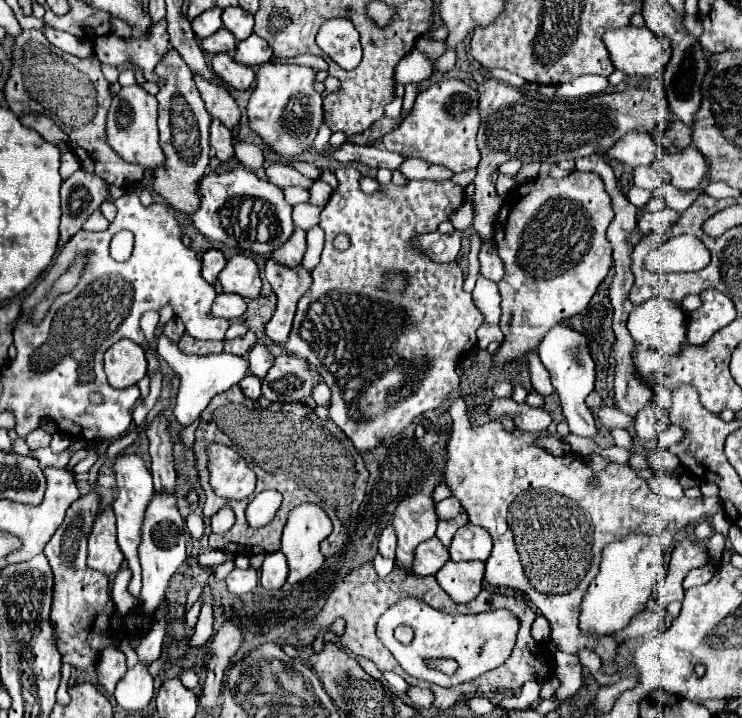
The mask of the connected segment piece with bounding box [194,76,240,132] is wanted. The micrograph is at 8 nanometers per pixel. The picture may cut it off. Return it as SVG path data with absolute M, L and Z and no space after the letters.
M196 76L194 80L196 80L196 86L200 90L200 96L202 96L212 120L220 120L230 132L234 132L240 126L240 110L238 110L236 100L228 94L228 90L224 86L210 84L210 82L202 80L200 76Z

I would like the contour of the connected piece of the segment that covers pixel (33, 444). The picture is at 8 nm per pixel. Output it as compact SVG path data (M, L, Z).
M36 428L34 432L30 432L30 434L26 436L26 444L28 444L32 450L42 448L42 446L50 446L50 440L52 440L52 434L48 434L48 432L42 430L42 428Z

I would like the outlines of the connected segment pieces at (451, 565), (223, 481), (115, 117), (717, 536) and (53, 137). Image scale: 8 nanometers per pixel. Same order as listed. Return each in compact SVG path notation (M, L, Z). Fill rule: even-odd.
M448 560L438 572L436 580L456 604L474 600L482 590L484 562L452 562Z
M208 444L210 486L218 496L242 500L254 492L256 474L246 460L224 444Z
M128 86L128 88L122 88L112 98L112 106L106 118L106 134L108 134L110 148L114 148L114 152L118 152L122 160L132 164L142 164L142 168L148 172L154 172L154 168L158 168L158 164L164 162L164 152L158 144L156 108L158 108L158 102L154 96L144 92L140 86Z
M714 532L714 536L708 540L708 556L710 556L712 564L716 564L716 560L722 558L724 544L726 544L726 536L720 532Z
M22 116L20 122L26 126L26 128L32 128L36 130L48 144L54 144L54 146L60 146L62 142L66 142L66 134L48 118L48 116Z

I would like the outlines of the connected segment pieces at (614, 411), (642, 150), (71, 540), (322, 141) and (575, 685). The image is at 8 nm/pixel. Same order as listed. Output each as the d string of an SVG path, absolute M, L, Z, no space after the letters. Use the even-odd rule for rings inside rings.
M598 408L592 412L594 418L598 420L598 426L602 430L610 430L610 428L626 428L628 424L632 424L634 420L626 414L622 414L618 408Z
M628 132L610 152L604 152L606 158L618 160L628 166L640 166L640 164L650 164L656 156L658 144L654 142L652 136L646 136L646 132Z
M88 492L68 508L64 522L44 548L44 554L54 574L50 624L54 628L56 648L62 656L62 664L70 664L78 670L88 670L90 664L98 664L102 650L116 642L114 632L110 628L110 612L114 612L114 602L108 594L108 576L88 568L86 564L86 542L92 532L96 514L98 498L94 492Z
M322 122L322 128L318 130L318 136L316 136L316 140L314 140L314 148L316 148L316 152L322 152L324 150L324 146L328 144L328 138L330 138L330 128L326 128L326 122Z
M556 652L554 662L555 675L561 683L554 698L564 702L566 698L574 696L582 686L582 664L574 654L566 654L566 652Z

